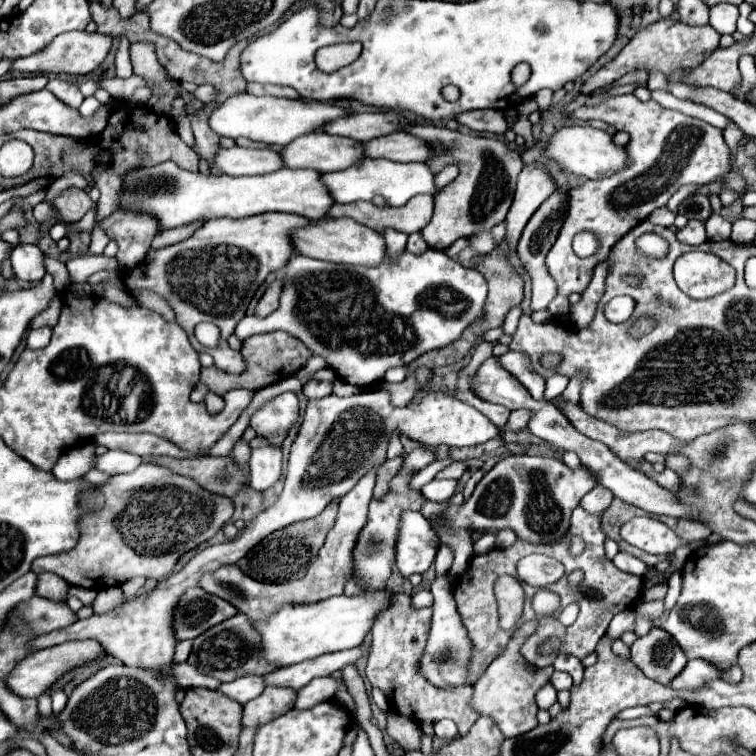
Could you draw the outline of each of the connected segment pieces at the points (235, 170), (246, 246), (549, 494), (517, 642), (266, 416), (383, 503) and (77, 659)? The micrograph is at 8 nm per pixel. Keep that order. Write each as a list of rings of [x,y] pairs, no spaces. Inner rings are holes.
[[[231,147],[221,149],[215,157],[215,167],[227,175],[265,175],[283,169],[283,159],[279,151],[273,149],[245,149]]]
[[[261,213],[243,219],[211,219],[183,243],[159,251],[149,249],[145,263],[129,269],[125,283],[131,293],[137,289],[151,289],[167,299],[175,311],[175,321],[187,331],[191,345],[199,353],[209,353],[215,359],[215,367],[221,371],[237,375],[245,371],[245,361],[239,351],[233,351],[227,345],[227,339],[241,317],[245,317],[249,301],[265,283],[267,275],[277,271],[279,265],[285,269],[287,261],[297,253],[291,243],[293,231],[311,223],[311,219],[295,213]],[[201,321],[211,321],[221,329],[221,345],[217,349],[197,343],[193,329]]]
[[[509,455],[509,457],[505,457],[477,483],[469,501],[465,501],[459,507],[445,503],[445,507],[447,507],[445,509],[445,519],[447,519],[445,529],[433,527],[435,531],[439,531],[441,543],[449,545],[453,555],[455,555],[449,577],[457,579],[459,575],[463,575],[467,571],[467,565],[471,561],[471,533],[473,531],[479,531],[479,529],[481,531],[511,529],[511,531],[515,531],[515,535],[519,539],[529,541],[529,543],[551,543],[551,541],[561,539],[569,531],[569,519],[571,519],[571,513],[573,513],[575,505],[579,505],[583,495],[589,493],[595,485],[597,485],[595,473],[591,473],[583,465],[579,465],[577,469],[569,469],[557,457],[533,457],[533,455]]]
[[[536,619],[520,626],[514,632],[509,647],[506,647],[505,651],[485,669],[485,673],[473,685],[475,693],[473,693],[471,705],[475,705],[481,715],[493,717],[507,739],[519,737],[539,725],[537,723],[539,707],[535,703],[535,693],[549,681],[551,673],[555,670],[553,666],[539,669],[539,667],[529,665],[519,651],[523,642],[535,632],[537,626]]]
[[[281,393],[251,417],[251,427],[257,431],[257,435],[269,437],[281,431],[289,431],[297,421],[299,421],[297,395]]]
[[[421,445],[421,447],[413,449],[411,453],[407,453],[399,473],[389,481],[389,491],[381,499],[371,499],[367,523],[361,529],[361,533],[355,541],[355,547],[353,547],[353,575],[359,581],[363,581],[363,585],[367,589],[385,587],[385,583],[391,575],[391,567],[395,563],[395,543],[397,543],[397,535],[399,535],[399,517],[403,511],[419,511],[421,505],[427,501],[421,491],[411,489],[411,485],[409,485],[411,477],[417,471],[425,469],[435,459],[437,459],[437,453],[431,447]]]
[[[83,639],[83,641],[67,641],[55,647],[47,647],[41,651],[31,653],[29,657],[25,657],[25,661],[21,661],[11,675],[7,677],[7,685],[11,689],[15,689],[15,693],[19,693],[21,697],[39,697],[43,691],[49,691],[51,685],[55,685],[63,675],[83,667],[85,663],[93,661],[95,657],[99,657],[99,653],[103,651],[101,643],[95,639]]]

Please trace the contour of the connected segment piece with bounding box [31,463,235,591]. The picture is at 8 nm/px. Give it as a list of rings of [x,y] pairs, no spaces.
[[[151,463],[141,465],[139,469],[135,469],[133,473],[127,473],[127,475],[115,475],[105,485],[99,485],[99,489],[107,497],[107,505],[101,511],[91,513],[81,521],[79,543],[71,551],[35,559],[33,567],[31,567],[33,573],[39,575],[39,573],[49,571],[49,573],[63,577],[69,585],[85,587],[85,589],[93,589],[93,591],[123,585],[125,581],[129,581],[133,577],[161,579],[167,573],[171,573],[171,569],[175,567],[175,563],[179,561],[181,555],[185,555],[187,551],[195,549],[197,545],[209,541],[231,519],[233,509],[235,509],[233,499],[211,493],[211,491],[199,487],[193,479],[177,475],[167,467],[159,467],[159,465],[151,465]]]

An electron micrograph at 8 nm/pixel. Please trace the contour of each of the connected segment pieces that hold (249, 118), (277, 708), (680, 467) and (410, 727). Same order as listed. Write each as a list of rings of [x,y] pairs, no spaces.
[[[249,93],[235,95],[227,99],[223,105],[215,107],[211,113],[211,127],[223,137],[249,137],[253,141],[265,141],[273,145],[289,145],[293,139],[307,135],[311,131],[321,131],[327,123],[347,117],[349,111],[321,101],[291,101],[291,99],[277,99],[277,97],[255,97]]]
[[[265,687],[265,691],[247,701],[243,707],[243,727],[263,725],[289,709],[293,709],[293,703],[297,699],[297,691],[289,687]]]
[[[667,455],[667,467],[679,475],[685,475],[689,471],[689,459],[685,455]]]
[[[395,711],[387,715],[387,737],[391,737],[401,749],[419,751],[421,749],[421,729],[417,723],[401,717]]]

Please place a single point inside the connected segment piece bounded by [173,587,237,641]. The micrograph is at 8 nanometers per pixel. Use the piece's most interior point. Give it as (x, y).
(198, 610)

